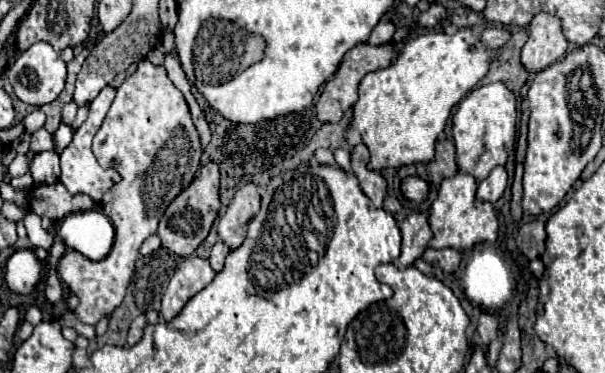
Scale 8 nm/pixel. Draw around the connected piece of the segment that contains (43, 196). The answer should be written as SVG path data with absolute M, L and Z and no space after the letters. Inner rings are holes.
M57 180L53 184L39 184L31 188L29 194L29 212L37 214L37 216L47 216L51 220L63 220L65 216L73 214L73 212L81 212L81 210L89 210L93 208L93 200L91 198L83 198L83 196L73 196L69 194L69 190Z

